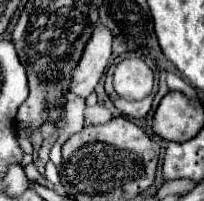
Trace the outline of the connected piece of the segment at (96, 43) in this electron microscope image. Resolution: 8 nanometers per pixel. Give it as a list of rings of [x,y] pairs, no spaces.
[[[99,25],[93,31],[93,35],[85,47],[83,57],[73,71],[73,81],[69,85],[69,91],[73,95],[89,97],[93,93],[95,85],[103,77],[105,67],[111,59],[111,41],[113,41],[113,35],[107,27]]]

